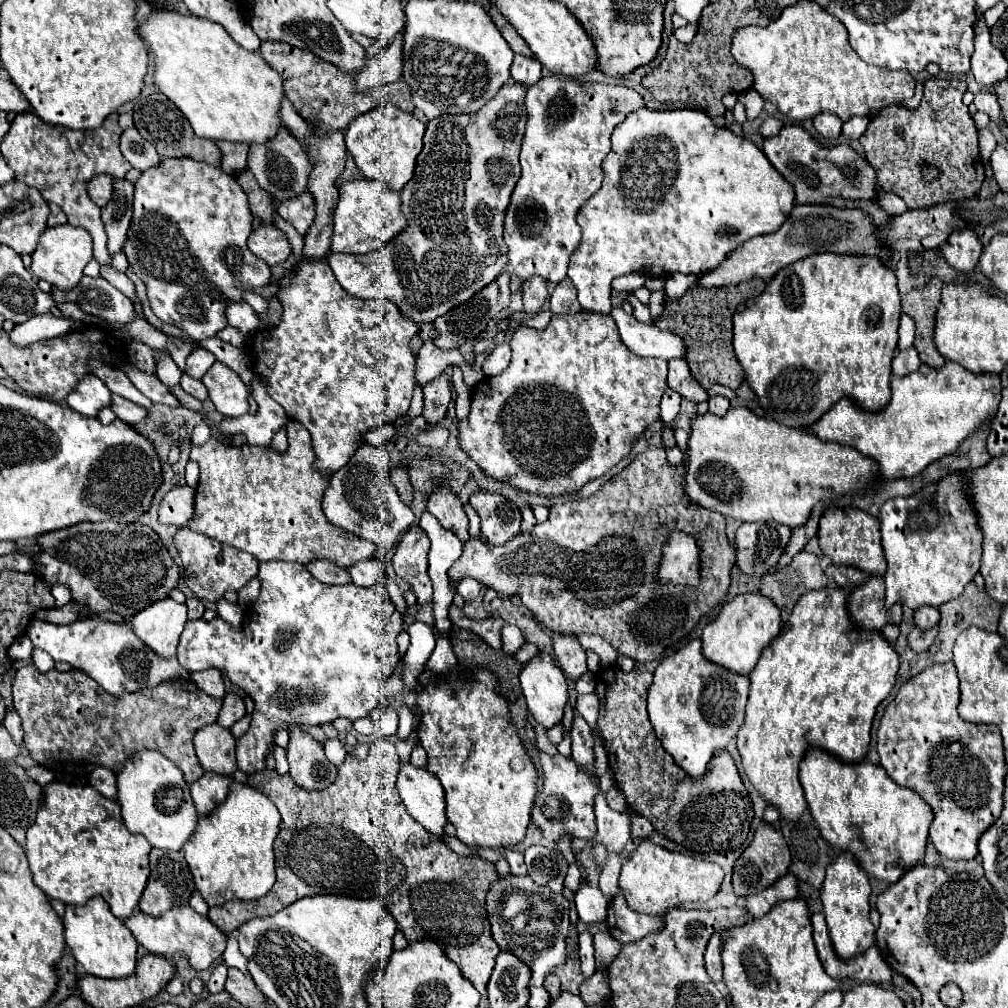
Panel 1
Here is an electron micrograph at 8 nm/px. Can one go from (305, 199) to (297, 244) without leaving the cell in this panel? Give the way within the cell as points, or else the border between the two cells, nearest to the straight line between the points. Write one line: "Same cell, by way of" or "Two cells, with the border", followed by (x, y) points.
Two cells, with the border (276, 213), (279, 214), (285, 221), (287, 221), (287, 223), (293, 225), (293, 227), (295, 227), (295, 229), (301, 235), (304, 236)

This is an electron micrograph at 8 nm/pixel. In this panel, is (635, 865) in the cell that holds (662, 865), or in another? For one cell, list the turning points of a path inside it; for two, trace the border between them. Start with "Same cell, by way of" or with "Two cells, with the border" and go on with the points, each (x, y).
Same cell, by way of (648, 862)

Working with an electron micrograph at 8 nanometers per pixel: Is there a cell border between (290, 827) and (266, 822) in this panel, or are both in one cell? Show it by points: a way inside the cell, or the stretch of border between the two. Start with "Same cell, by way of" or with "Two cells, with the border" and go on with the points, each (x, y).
Two cells, with the border (276, 880), (274, 842), (279, 834), (281, 816), (275, 804), (266, 795), (263, 795), (263, 793), (258, 792), (258, 789), (253, 789), (247, 784)

